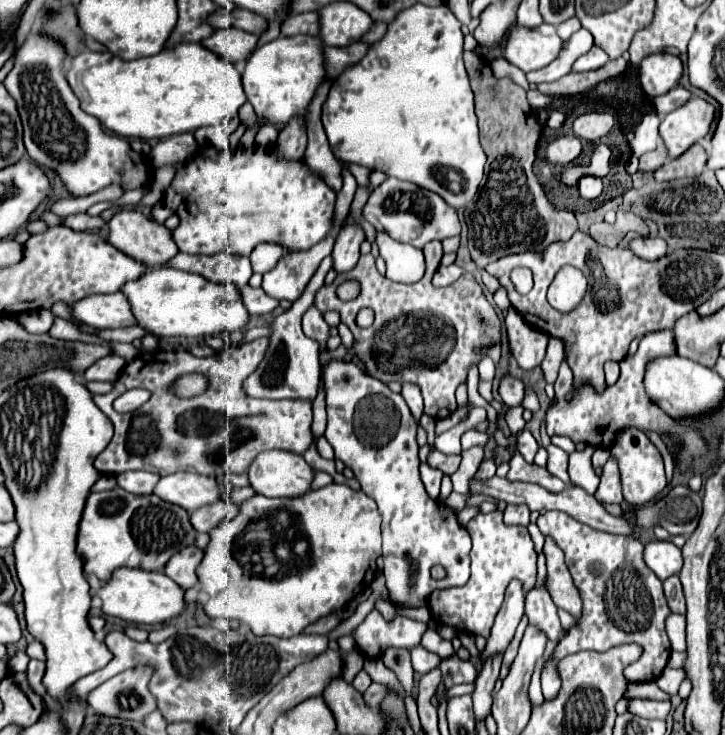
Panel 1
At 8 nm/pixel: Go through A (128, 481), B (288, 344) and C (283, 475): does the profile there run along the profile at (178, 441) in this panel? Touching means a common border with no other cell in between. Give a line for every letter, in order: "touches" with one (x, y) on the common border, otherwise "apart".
A: touches (139, 470)
B: touches (268, 398)
C: touches (269, 450)

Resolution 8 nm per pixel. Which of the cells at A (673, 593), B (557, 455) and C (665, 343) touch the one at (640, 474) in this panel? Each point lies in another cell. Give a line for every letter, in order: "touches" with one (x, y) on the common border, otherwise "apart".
A: apart
B: apart
C: touches (626, 429)

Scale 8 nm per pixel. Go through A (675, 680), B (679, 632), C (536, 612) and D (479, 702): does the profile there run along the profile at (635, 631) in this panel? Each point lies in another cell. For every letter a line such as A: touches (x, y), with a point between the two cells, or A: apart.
A: touches (661, 673)
B: touches (666, 631)
C: touches (563, 636)
D: apart

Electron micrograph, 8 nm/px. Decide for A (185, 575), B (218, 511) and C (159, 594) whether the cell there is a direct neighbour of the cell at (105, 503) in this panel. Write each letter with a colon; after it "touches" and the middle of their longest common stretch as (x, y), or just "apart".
A: touches (175, 554)
B: touches (191, 523)
C: touches (133, 568)

